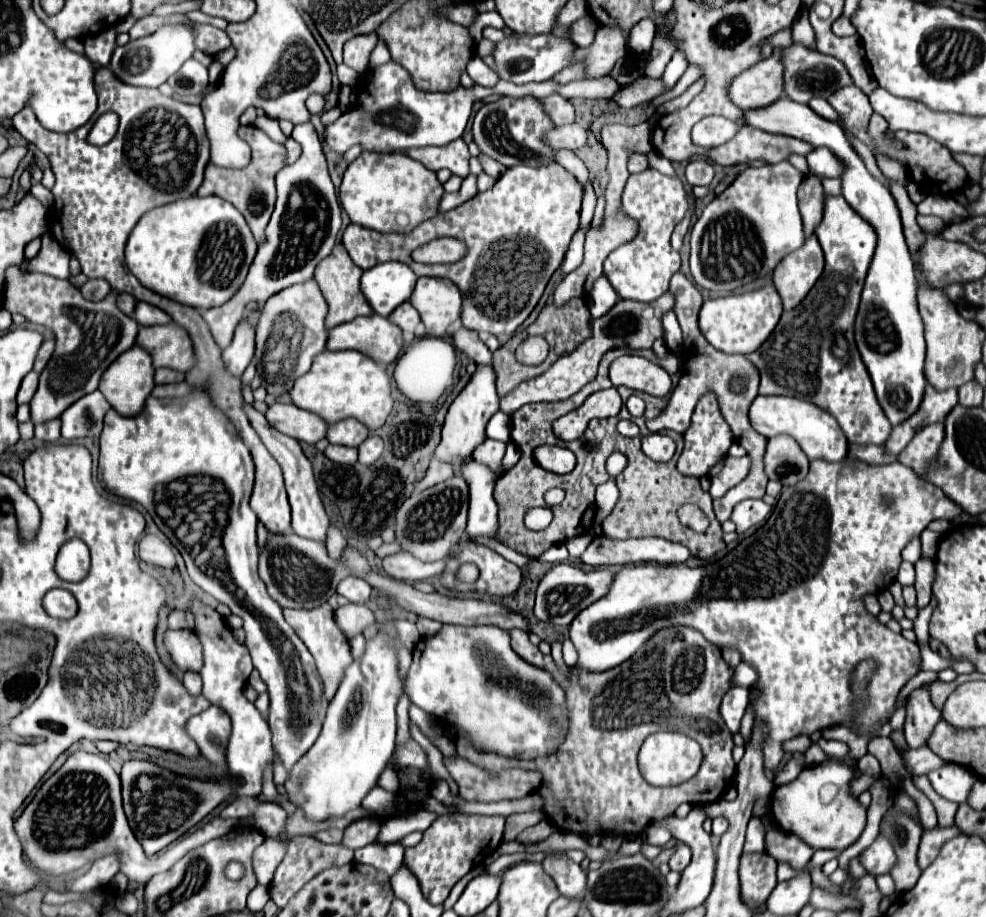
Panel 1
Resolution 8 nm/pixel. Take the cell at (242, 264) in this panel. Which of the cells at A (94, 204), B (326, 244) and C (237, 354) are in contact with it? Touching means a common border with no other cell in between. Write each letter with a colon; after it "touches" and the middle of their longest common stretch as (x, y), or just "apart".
A: touches (133, 272)
B: touches (241, 284)
C: apart

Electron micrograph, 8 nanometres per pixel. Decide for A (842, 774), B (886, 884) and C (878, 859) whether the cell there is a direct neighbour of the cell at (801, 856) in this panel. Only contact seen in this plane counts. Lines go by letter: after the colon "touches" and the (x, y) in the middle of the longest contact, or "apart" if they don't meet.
A: touches (796, 835)
B: apart
C: apart

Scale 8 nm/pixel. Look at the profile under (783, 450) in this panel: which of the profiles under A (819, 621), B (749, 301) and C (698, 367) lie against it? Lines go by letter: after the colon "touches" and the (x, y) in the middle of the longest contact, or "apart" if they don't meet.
A: touches (802, 479)
B: apart
C: touches (763, 461)

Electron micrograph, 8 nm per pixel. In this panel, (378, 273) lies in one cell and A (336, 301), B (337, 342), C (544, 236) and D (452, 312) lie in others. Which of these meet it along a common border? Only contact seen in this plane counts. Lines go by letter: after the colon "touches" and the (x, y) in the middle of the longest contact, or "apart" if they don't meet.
A: touches (363, 293)
B: touches (379, 314)
C: touches (397, 261)
D: touches (413, 289)

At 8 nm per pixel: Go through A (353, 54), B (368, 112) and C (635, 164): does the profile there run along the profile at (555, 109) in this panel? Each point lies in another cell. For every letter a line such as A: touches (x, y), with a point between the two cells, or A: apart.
A: apart
B: touches (557, 93)
C: apart

